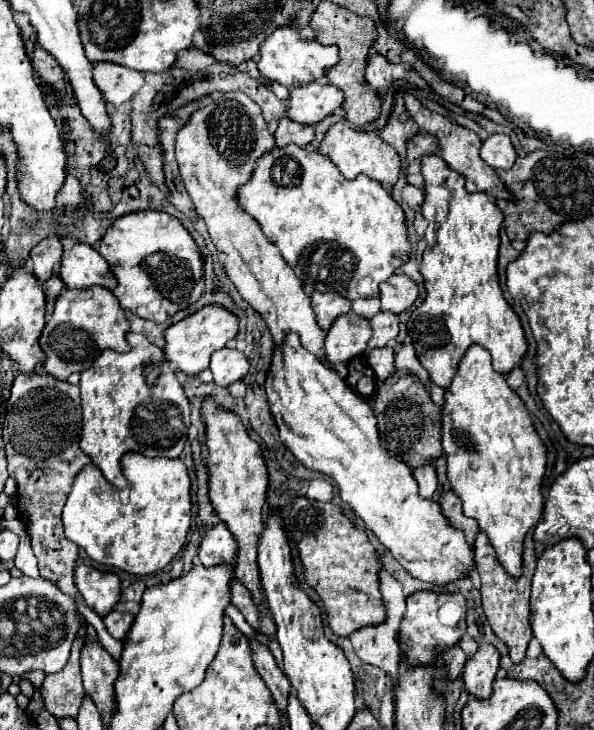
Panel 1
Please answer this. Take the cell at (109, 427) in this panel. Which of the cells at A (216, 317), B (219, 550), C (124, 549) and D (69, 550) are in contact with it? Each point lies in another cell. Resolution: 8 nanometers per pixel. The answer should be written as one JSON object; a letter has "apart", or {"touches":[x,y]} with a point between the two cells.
{"A":{"touches":[167,361]},"B":"apart","C":{"touches":[141,454]},"D":{"touches":[81,426]}}

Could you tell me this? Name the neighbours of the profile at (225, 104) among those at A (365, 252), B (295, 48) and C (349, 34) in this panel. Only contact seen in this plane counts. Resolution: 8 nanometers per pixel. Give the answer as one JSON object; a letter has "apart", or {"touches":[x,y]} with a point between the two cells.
{"A":{"touches":[259,223]},"B":"apart","C":"apart"}

